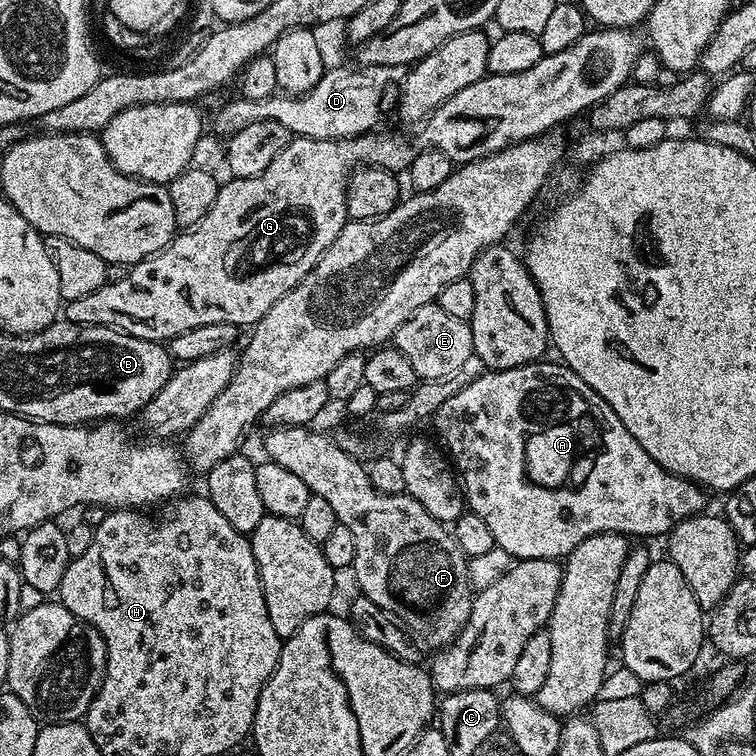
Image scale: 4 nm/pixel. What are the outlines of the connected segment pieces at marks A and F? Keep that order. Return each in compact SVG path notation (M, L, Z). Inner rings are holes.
M563 362L544 363L523 364L517 368L507 368L501 372L485 370L480 373L478 379L470 381L465 388L458 390L458 394L454 394L454 398L446 401L434 417L434 425L436 424L441 438L444 439L445 445L443 444L443 447L458 473L467 507L478 518L482 518L482 522L486 522L486 526L490 526L490 534L495 547L506 550L506 554L510 554L516 560L559 561L561 558L568 557L579 544L586 542L586 538L590 538L599 532L621 532L622 535L629 538L660 535L660 537L663 537L671 532L675 524L682 522L687 516L699 516L705 511L705 489L693 480L675 476L667 472L662 466L658 466L658 462L654 462L654 458L650 458L650 454L646 454L646 450L642 450L642 446L638 446L638 438L634 438L634 434L630 434L630 430L626 430L626 426L622 426L618 414L614 414L614 410L610 410L610 406L604 399L594 390L590 390L590 386L586 386L582 382L582 378L578 378L578 374L574 374L574 370L570 370L567 364ZM498 438L504 440L504 446L498 446L498 442L494 442ZM488 440L492 444L496 444L494 446L496 450L498 448L504 450L502 452L504 454L504 468L502 466L496 468L496 472L500 470L500 476L496 476L496 478L490 476L492 472L490 472L490 468L486 468L486 454L490 452L488 446L486 446Z
M305 426L303 428L272 428L264 436L264 452L271 463L278 466L286 466L286 470L290 470L302 482L306 482L309 493L318 498L326 498L326 502L330 502L330 507L333 508L336 515L336 522L354 533L355 553L354 562L352 563L350 572L351 575L356 575L356 584L359 591L366 597L370 598L370 602L374 602L374 606L382 606L382 610L388 613L389 617L395 618L400 627L408 633L409 637L421 649L427 650L441 650L445 649L455 637L459 634L460 629L464 627L464 623L470 618L470 610L472 609L472 597L474 589L468 583L468 557L465 556L464 551L460 549L460 543L456 541L455 535L443 523L436 521L426 512L421 502L415 500L414 497L407 494L403 496L395 496L394 494L382 494L370 482L368 477L368 469L362 463L359 464L357 457L351 452L342 450L339 443L335 439L331 440L324 432L315 432L315 427Z

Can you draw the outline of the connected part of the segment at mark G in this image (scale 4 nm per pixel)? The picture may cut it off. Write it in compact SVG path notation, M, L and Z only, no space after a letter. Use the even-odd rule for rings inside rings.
M380 134L353 136L351 140L319 140L318 138L306 138L305 136L295 137L286 146L286 150L282 150L282 154L278 154L278 158L274 158L274 162L270 162L270 166L262 174L242 178L241 180L233 178L221 183L218 198L214 198L214 206L210 206L210 210L203 222L191 230L181 231L164 251L149 256L148 259L141 260L138 264L131 265L126 278L122 278L122 282L106 283L98 290L94 290L94 294L86 294L86 298L74 298L67 301L62 308L63 319L69 324L99 324L101 328L119 328L120 331L130 334L134 338L146 338L157 342L171 342L175 336L182 334L186 330L194 330L198 326L217 324L218 322L226 322L237 326L243 326L243 324L255 326L266 314L266 310L270 310L270 306L274 306L274 302L278 302L278 298L285 296L291 288L299 286L302 278L306 278L309 270L315 268L322 253L327 250L329 244L334 242L334 238L338 238L338 234L348 223L346 190L348 189L348 177L354 166L386 168L393 174L400 174L412 164L417 149L412 148L411 142L406 137L376 135Z

